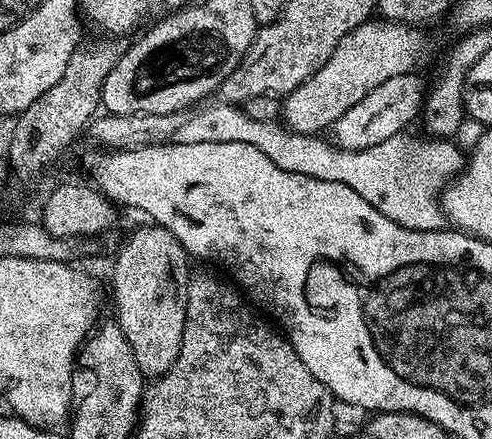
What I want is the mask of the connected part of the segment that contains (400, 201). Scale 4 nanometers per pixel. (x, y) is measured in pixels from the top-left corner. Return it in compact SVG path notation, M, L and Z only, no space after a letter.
M228 103L216 104L194 117L186 116L175 140L179 143L242 141L263 151L263 155L267 155L275 167L283 167L283 171L313 177L316 181L338 181L354 189L375 211L407 229L442 228L443 214L439 198L445 186L463 168L462 152L452 140L429 139L424 145L413 137L398 135L366 149L334 148L329 141L330 146L321 141L325 139L320 136L292 133L290 129L272 121L251 119L244 108Z

